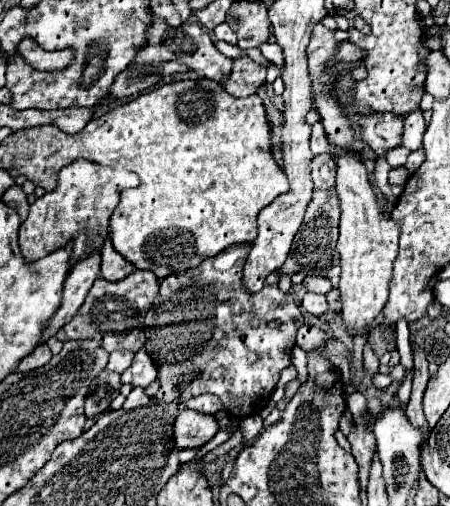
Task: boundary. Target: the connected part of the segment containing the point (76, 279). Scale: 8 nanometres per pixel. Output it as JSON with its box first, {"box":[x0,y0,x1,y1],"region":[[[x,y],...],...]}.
{"box":[40,253,100,343],"region":[[[94,253],[82,259],[76,267],[72,267],[72,271],[68,273],[68,279],[64,281],[64,297],[58,307],[58,313],[54,313],[52,321],[48,321],[48,325],[44,327],[44,333],[42,333],[44,339],[40,343],[46,343],[50,337],[58,333],[62,325],[66,325],[72,319],[72,315],[80,309],[86,293],[90,291],[98,275],[100,275],[100,253]]]}

